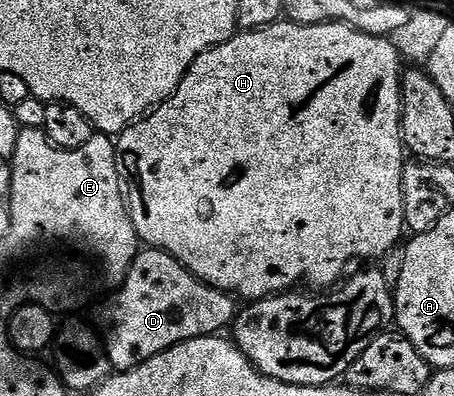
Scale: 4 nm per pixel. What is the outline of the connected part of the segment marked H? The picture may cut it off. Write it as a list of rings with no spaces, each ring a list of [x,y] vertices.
[[[281,19],[275,25],[265,29],[255,29],[253,33],[237,32],[236,36],[231,37],[226,43],[216,45],[213,49],[207,49],[202,55],[198,55],[198,59],[188,68],[186,75],[178,83],[178,91],[174,91],[174,95],[170,99],[163,101],[161,105],[156,106],[147,115],[141,117],[139,121],[132,122],[123,133],[119,134],[116,141],[116,155],[123,176],[126,178],[126,204],[141,242],[153,249],[161,249],[162,252],[170,254],[174,259],[178,259],[178,263],[182,263],[196,278],[205,281],[210,287],[221,289],[223,293],[229,294],[236,299],[245,297],[243,300],[248,303],[263,301],[266,297],[283,295],[303,286],[300,285],[303,281],[308,285],[333,284],[332,286],[335,286],[345,276],[344,268],[355,257],[377,257],[377,259],[387,257],[391,249],[397,248],[401,244],[400,236],[405,236],[406,233],[404,200],[402,199],[402,171],[406,160],[406,146],[404,144],[404,135],[400,131],[400,114],[402,112],[402,94],[400,91],[402,68],[400,69],[400,63],[402,64],[401,53],[389,38],[366,35],[354,27],[343,25],[340,21],[331,21],[321,25],[299,25],[293,21]]]

